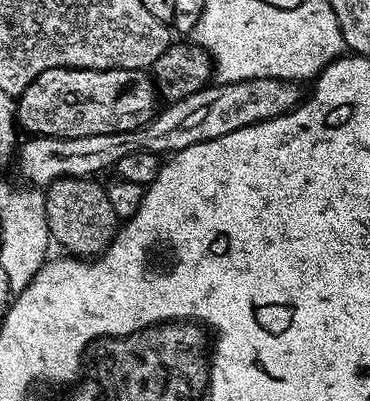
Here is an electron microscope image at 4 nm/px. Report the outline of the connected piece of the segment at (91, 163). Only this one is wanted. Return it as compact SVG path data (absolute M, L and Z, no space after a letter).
M184 98L163 106L143 128L134 131L79 136L78 139L33 136L26 140L17 148L16 160L21 175L28 180L25 182L31 186L44 189L62 177L92 177L104 169L111 170L126 155L140 150L157 155L184 150Z

